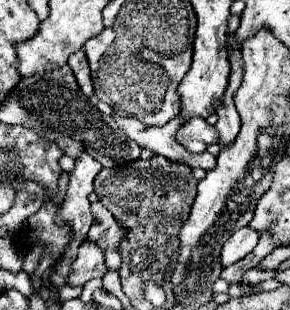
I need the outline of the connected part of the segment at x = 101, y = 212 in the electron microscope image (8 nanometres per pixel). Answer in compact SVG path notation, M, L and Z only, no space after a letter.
M101 202L91 204L91 212L93 212L95 222L87 234L89 242L95 242L103 252L117 250L125 236L125 228L117 224L117 220L111 216L111 212Z

